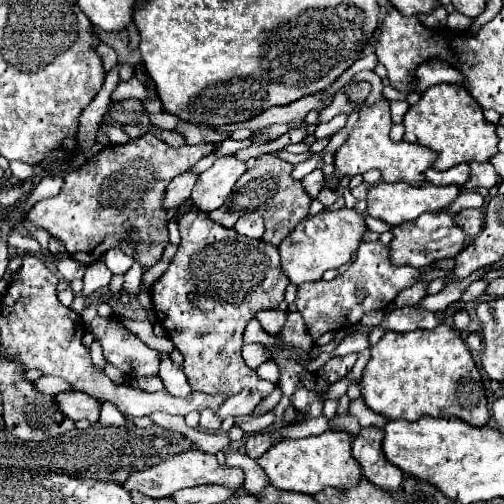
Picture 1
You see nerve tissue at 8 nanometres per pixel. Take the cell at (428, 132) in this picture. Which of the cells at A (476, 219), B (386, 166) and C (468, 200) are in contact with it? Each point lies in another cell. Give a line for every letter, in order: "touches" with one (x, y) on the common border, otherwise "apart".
A: apart
B: touches (425, 147)
C: apart

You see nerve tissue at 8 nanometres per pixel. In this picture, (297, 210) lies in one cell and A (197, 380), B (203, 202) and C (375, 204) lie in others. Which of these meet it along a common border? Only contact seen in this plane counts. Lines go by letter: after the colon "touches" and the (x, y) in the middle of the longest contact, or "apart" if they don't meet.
A: touches (212, 219)
B: touches (229, 194)
C: apart

